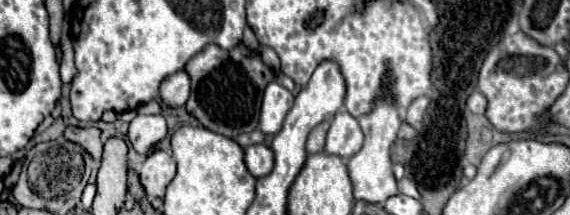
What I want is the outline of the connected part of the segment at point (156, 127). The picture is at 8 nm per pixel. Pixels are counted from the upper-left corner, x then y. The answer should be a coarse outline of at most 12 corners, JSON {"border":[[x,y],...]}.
{"border":[[137,115],[129,141],[137,153],[167,135],[163,115]]}

